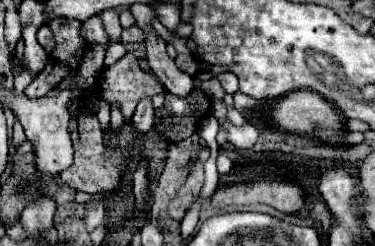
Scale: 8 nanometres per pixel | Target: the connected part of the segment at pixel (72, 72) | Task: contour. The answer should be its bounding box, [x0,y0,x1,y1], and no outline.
[47,18,89,96]

